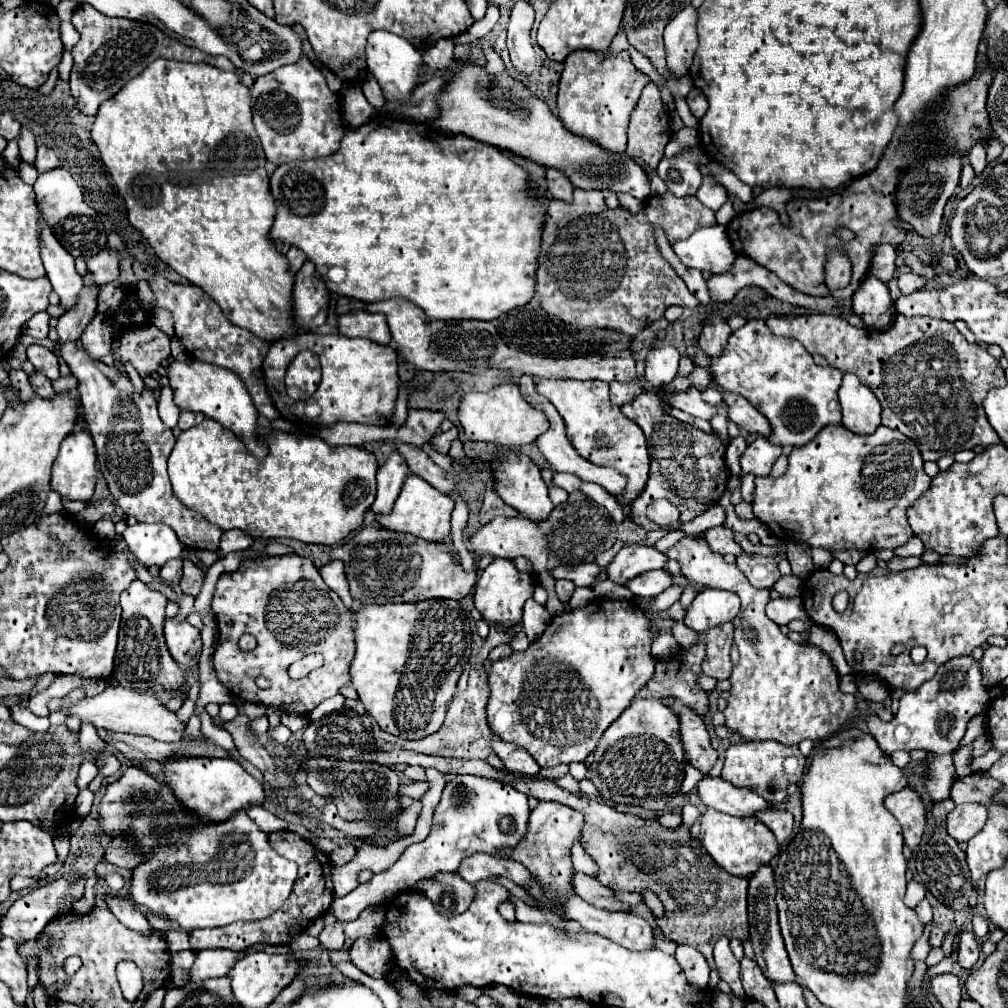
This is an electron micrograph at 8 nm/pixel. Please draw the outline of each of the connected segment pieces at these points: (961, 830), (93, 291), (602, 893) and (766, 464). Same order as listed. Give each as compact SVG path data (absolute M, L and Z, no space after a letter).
M967 803L957 805L947 815L947 831L955 841L969 841L973 835L977 835L985 823L987 823L987 807L979 803Z
M83 287L83 291L79 293L77 307L73 311L67 311L63 317L59 317L57 341L65 343L65 341L81 339L85 327L95 315L95 307L97 307L97 287Z
M575 871L573 877L571 877L571 885L573 885L573 891L585 899L587 903L599 907L599 909L605 909L605 911L629 911L629 907L621 905L619 901L615 901L613 897L613 891L609 891L609 887L603 887L597 879L581 873L581 871Z
M757 437L741 455L741 469L743 473L767 477L779 455L781 455L781 447L777 447L775 443L769 443L767 437Z

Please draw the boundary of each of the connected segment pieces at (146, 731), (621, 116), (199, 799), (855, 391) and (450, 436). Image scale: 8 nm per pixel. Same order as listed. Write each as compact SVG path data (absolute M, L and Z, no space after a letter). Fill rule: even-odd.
M107 687L103 693L93 695L93 697L83 697L75 703L65 705L63 697L55 697L47 701L49 711L63 711L67 717L75 715L85 723L95 725L97 729L107 729L107 731L123 731L123 733L133 733L133 735L149 735L159 741L179 741L183 737L185 725L177 721L177 715L167 711L161 703L159 697L149 695L149 693L137 693L133 689L123 689L123 687Z
M573 51L565 59L565 69L559 81L557 117L561 119L563 127L573 135L597 141L601 149L625 153L629 115L637 105L641 89L649 81L651 79L631 63L627 51L607 57L595 51Z
M181 757L169 759L165 763L165 783L175 791L177 799L203 819L223 821L237 809L245 809L249 803L261 803L265 799L263 785L249 775L239 763L233 759L197 759L197 757Z
M845 373L839 387L839 403L843 409L843 425L857 433L869 435L881 425L881 405L873 391L863 385L857 375Z
M451 427L449 431L439 431L437 435L433 435L433 439L431 439L431 443L433 443L433 447L439 451L439 453L447 453L449 451L449 443L453 441L457 437L457 427Z

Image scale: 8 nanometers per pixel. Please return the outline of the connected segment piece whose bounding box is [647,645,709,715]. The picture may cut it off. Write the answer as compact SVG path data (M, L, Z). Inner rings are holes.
M695 645L691 651L679 651L671 661L659 661L655 673L647 687L655 699L675 697L687 707L695 709L699 715L707 713L707 693L697 685L697 675L701 673L701 661L705 657L705 647Z

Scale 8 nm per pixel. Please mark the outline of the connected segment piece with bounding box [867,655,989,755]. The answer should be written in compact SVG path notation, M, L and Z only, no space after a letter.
M971 655L953 657L937 669L937 675L923 683L919 689L905 693L899 699L899 711L891 723L883 723L879 717L867 719L871 735L877 739L881 751L887 755L898 750L925 749L935 755L945 755L957 749L965 735L971 717L985 713L989 707L989 695L983 685L981 665Z

